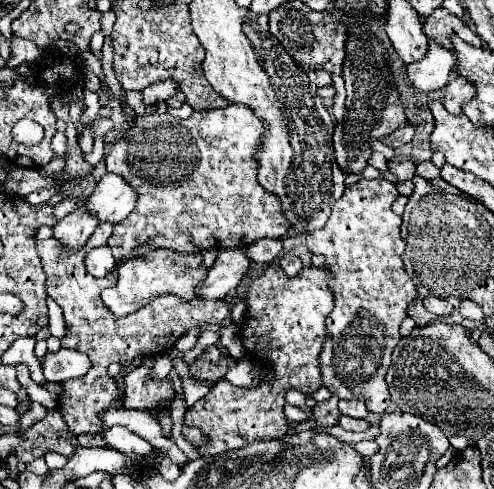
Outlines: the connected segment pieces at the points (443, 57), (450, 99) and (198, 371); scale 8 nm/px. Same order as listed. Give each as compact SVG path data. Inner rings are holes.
M428 45L428 53L422 61L416 61L408 67L408 77L412 79L414 87L430 93L448 83L448 77L456 65L454 53L444 49L442 45Z
M454 77L450 79L448 87L446 87L446 97L444 97L444 105L450 113L462 113L462 107L476 95L476 85L470 79L464 77Z
M208 347L200 357L196 357L194 363L190 363L190 377L198 381L218 383L228 371L228 361L230 359L226 359L218 347Z

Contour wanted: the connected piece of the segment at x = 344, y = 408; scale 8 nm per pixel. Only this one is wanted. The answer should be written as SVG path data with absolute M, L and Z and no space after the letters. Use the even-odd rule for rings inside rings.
M342 399L342 401L338 403L338 409L340 409L342 415L358 417L358 419L362 419L362 417L368 415L368 407L364 407L364 401L360 401L360 399L352 399L352 401Z

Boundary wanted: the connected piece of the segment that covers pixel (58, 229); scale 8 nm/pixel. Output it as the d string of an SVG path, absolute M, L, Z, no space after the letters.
M78 199L76 209L54 225L54 237L60 239L70 251L84 247L86 239L94 233L100 219L88 211L88 199Z

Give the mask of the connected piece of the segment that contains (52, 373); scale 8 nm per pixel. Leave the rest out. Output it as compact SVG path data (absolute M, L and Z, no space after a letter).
M64 347L56 353L48 351L40 365L46 381L54 381L54 383L86 375L91 367L89 358L84 357L80 351L64 349Z

